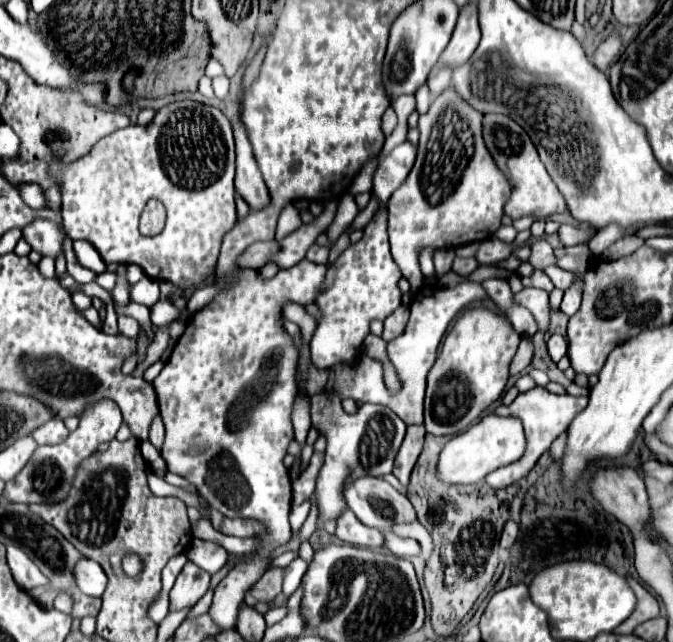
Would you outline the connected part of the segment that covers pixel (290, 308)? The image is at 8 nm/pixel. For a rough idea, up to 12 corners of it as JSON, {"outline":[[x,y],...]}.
{"outline":[[283,305],[283,317],[297,323],[305,337],[305,349],[315,331],[315,317],[301,305]]}

